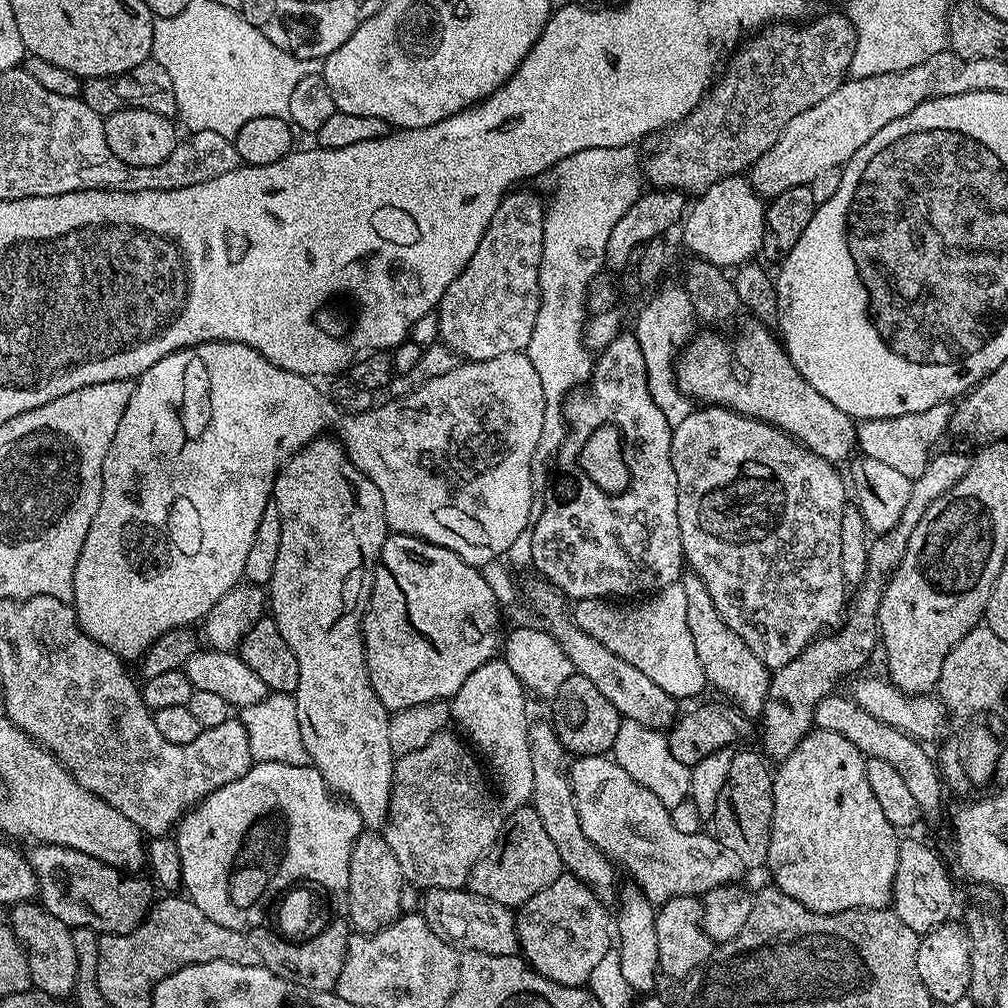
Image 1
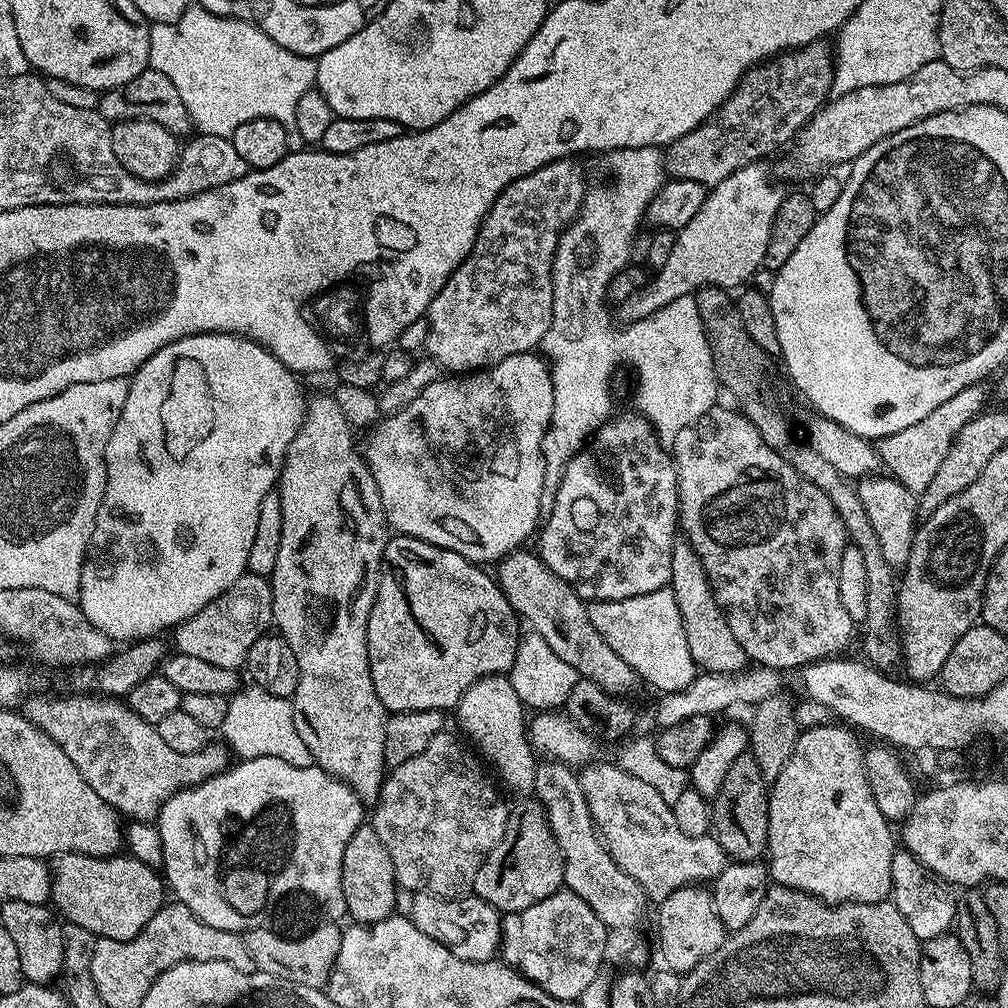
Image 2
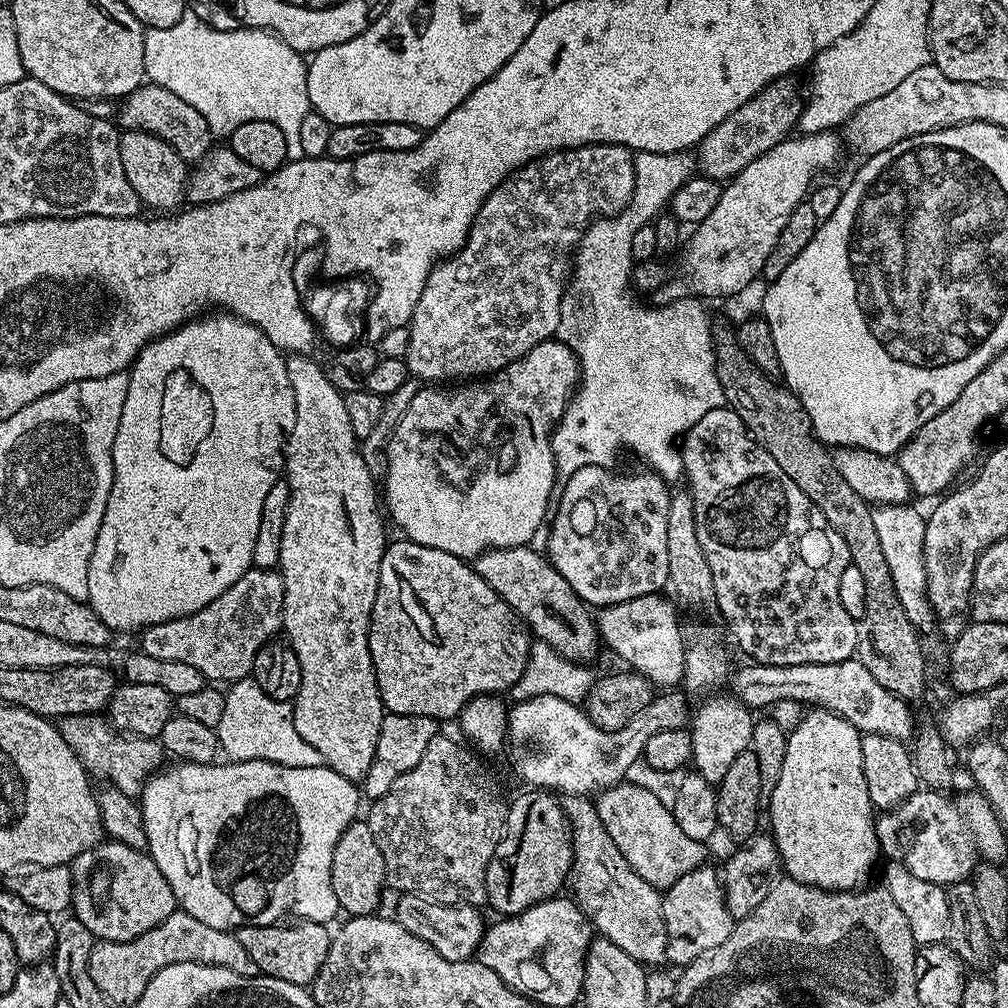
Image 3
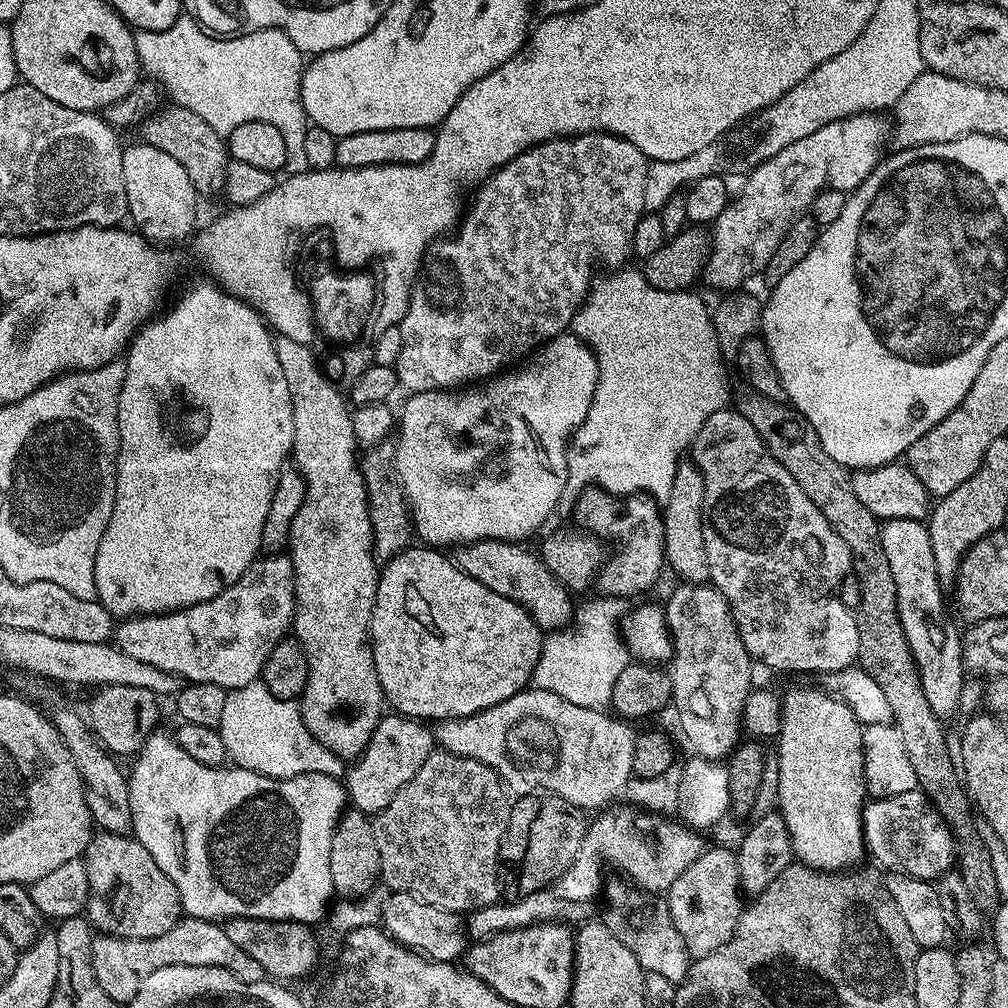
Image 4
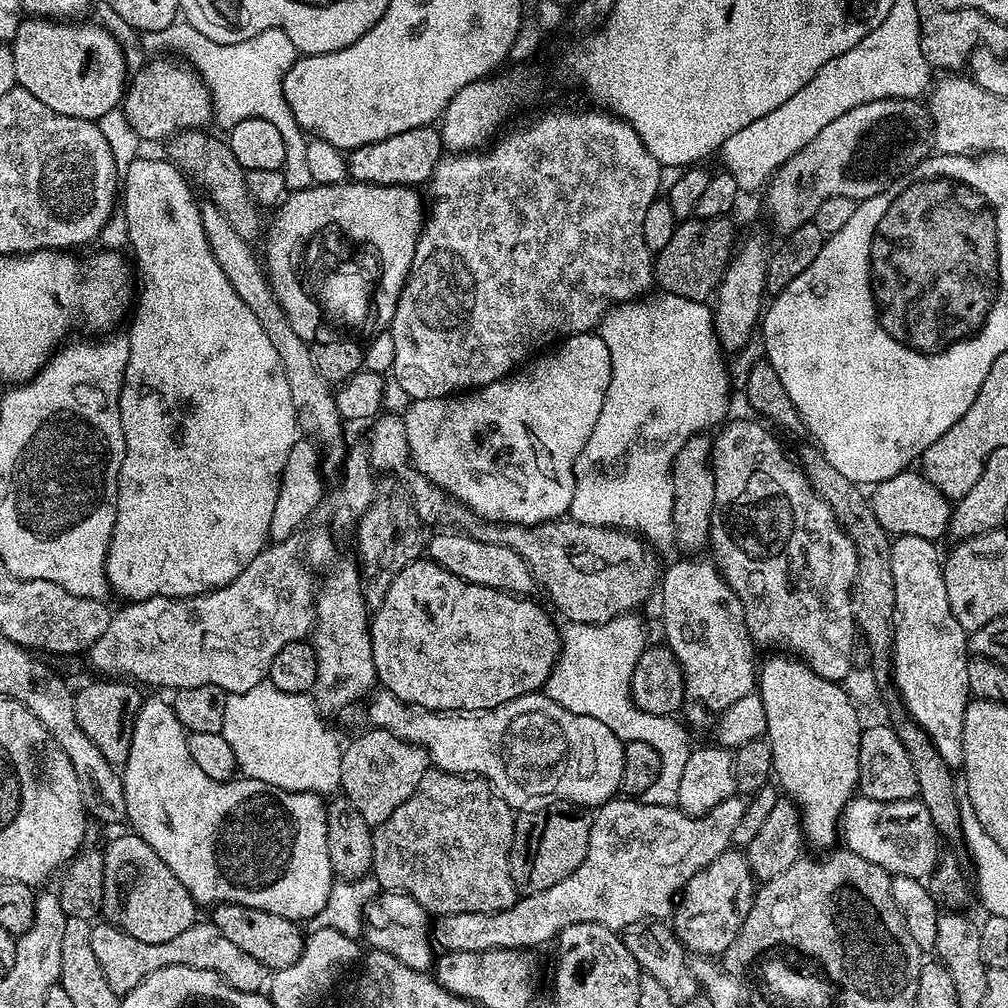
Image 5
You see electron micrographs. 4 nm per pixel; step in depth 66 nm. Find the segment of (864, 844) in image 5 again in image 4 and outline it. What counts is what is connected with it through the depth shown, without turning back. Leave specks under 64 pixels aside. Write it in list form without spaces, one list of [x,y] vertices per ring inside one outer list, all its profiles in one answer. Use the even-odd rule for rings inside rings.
[[[919,790],[885,800],[869,799],[864,805],[861,826],[864,828],[867,855],[873,856],[881,864],[881,869],[935,882],[953,867],[952,831],[945,826],[935,806]]]

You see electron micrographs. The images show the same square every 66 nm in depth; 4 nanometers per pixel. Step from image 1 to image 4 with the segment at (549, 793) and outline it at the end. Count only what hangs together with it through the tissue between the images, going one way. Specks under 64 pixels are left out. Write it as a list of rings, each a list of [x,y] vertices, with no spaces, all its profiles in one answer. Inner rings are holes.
[[[627,883],[624,884],[612,884],[609,888],[607,885],[606,888],[608,912],[617,920],[614,928],[620,941],[634,954],[634,958],[642,965],[645,973],[662,974],[662,978],[670,978],[670,982],[674,985],[683,984],[688,977],[690,957],[688,947],[682,942],[682,934],[678,934],[670,918],[667,899],[652,898],[649,899],[652,900],[649,904],[644,904],[645,897]]]

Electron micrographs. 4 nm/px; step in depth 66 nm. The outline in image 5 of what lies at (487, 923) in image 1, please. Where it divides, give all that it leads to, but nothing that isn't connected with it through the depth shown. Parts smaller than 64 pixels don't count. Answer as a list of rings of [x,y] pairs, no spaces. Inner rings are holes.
[[[381,891],[364,908],[363,939],[368,939],[373,949],[389,952],[398,962],[419,972],[433,967],[434,936],[430,931],[430,913],[406,892]]]

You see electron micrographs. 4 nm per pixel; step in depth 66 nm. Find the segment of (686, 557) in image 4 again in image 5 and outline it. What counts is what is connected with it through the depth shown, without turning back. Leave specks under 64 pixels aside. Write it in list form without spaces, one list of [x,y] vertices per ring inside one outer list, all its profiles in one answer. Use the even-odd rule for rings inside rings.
[[[708,434],[691,436],[678,450],[672,463],[672,485],[674,486],[674,534],[676,535],[675,547],[681,548],[684,554],[700,554],[709,547],[708,535],[712,525],[712,507],[714,506],[714,470],[712,469],[712,441]]]

